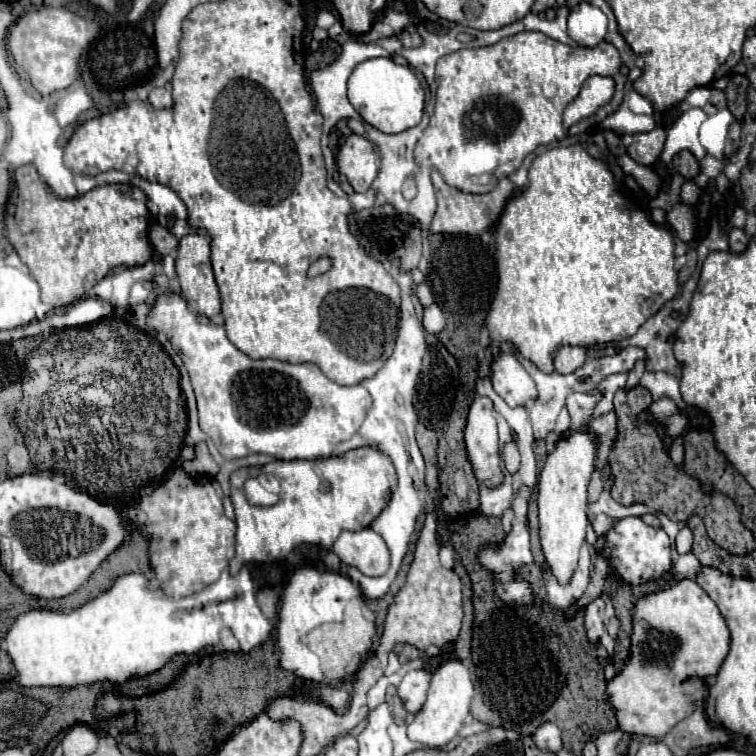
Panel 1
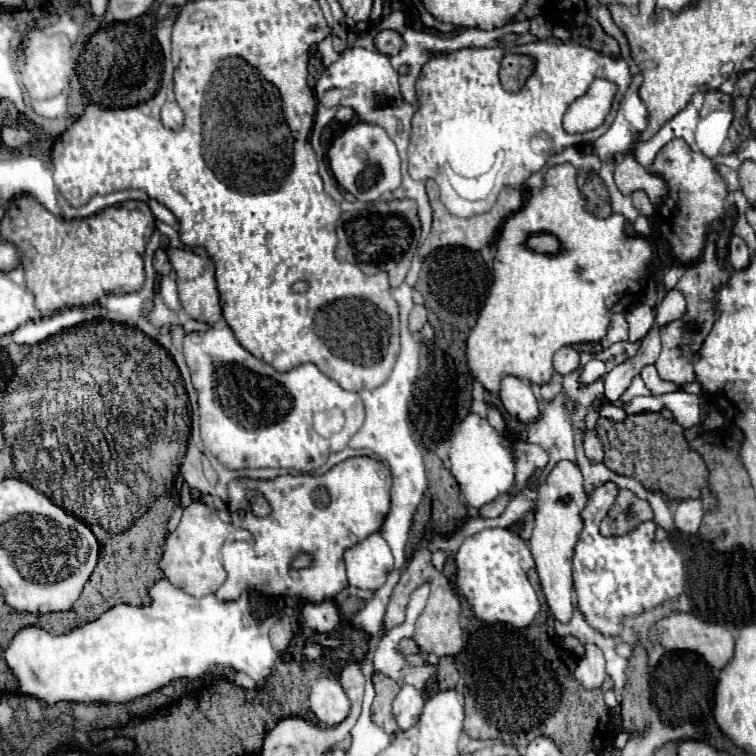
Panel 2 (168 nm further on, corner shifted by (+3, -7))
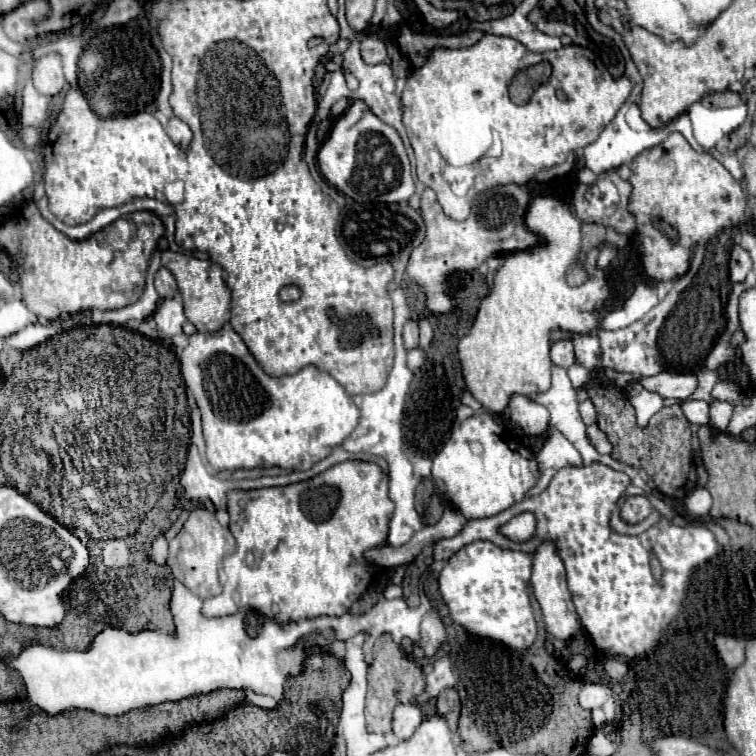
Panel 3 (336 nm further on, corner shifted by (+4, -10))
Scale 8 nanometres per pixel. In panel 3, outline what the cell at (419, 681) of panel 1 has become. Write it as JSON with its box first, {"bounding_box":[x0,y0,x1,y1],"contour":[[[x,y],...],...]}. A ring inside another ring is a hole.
{"bounding_box":[392,704,422,740],"contour":[[[400,704],[394,710],[392,730],[398,736],[398,740],[408,740],[420,726],[420,722],[422,722],[422,712],[416,704]]]}

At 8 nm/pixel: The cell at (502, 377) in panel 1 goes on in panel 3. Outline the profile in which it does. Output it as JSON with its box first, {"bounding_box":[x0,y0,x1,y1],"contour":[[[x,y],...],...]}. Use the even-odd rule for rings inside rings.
{"bounding_box":[508,396,550,436],"contour":[[[512,396],[508,412],[512,422],[518,424],[528,436],[540,436],[548,430],[548,422],[550,422],[548,410],[526,396]]]}

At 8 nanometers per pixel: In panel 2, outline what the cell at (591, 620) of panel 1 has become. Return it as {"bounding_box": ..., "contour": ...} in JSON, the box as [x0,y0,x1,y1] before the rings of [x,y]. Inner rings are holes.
{"bounding_box":[575,643,605,689],"contour":[[[585,643],[585,653],[577,661],[575,677],[585,689],[601,687],[601,683],[605,681],[605,657],[597,645]]]}

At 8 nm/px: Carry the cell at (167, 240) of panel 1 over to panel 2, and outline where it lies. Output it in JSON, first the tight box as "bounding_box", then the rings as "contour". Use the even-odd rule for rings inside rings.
{"bounding_box":[153,249,171,275],"contour":[[[157,249],[157,251],[155,251],[153,267],[155,267],[155,271],[157,271],[157,273],[161,273],[161,275],[171,273],[171,263],[169,263],[169,257],[167,257],[167,253],[165,253],[163,249]]]}

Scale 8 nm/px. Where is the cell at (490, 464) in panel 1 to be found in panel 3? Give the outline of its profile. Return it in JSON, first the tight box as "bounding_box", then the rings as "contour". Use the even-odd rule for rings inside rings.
{"bounding_box":[432,412,538,520],"contour":[[[488,412],[466,418],[448,438],[432,462],[432,478],[442,498],[464,514],[466,520],[490,518],[520,502],[538,482],[536,456],[520,446],[506,428]]]}

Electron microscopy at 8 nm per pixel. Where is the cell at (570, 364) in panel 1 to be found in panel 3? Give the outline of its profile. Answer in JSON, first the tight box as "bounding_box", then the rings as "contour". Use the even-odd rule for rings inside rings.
{"bounding_box":[550,340,574,368],"contour":[[[558,340],[552,344],[550,348],[550,358],[554,364],[562,366],[562,368],[568,368],[572,366],[574,362],[574,346],[570,340]]]}

